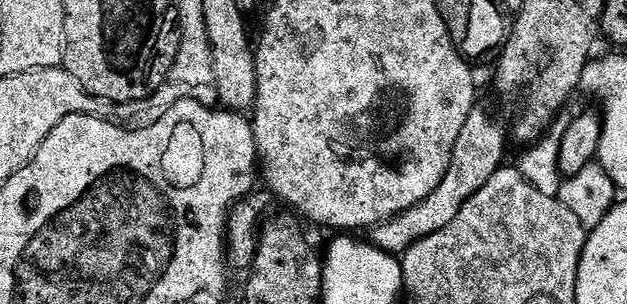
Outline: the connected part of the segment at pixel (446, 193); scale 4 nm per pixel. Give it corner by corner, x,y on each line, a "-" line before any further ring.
482,108
471,111
469,120
465,120
465,128
461,128
461,136
457,136
457,144
453,148
453,156
449,168
445,172
445,180
437,184
437,188
421,204
401,212
397,217
374,227
370,231
370,241
377,248
381,248
387,254
401,256
417,240
425,240
425,236
433,236
433,232
441,232
445,224
452,222
465,208
465,204
504,165
503,157
507,154
507,142
509,143
509,130
502,126
491,114
486,114

